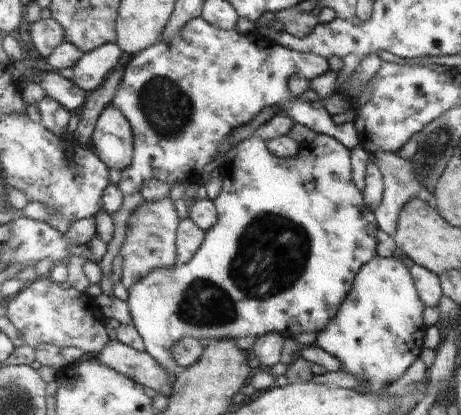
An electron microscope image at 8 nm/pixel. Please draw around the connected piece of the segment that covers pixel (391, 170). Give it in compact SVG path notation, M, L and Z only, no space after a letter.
M374 152L370 159L372 164L382 173L384 180L384 192L382 203L374 211L377 224L382 232L388 236L394 236L396 220L400 214L400 208L419 196L423 196L426 189L416 176L409 160L400 158L394 152Z

